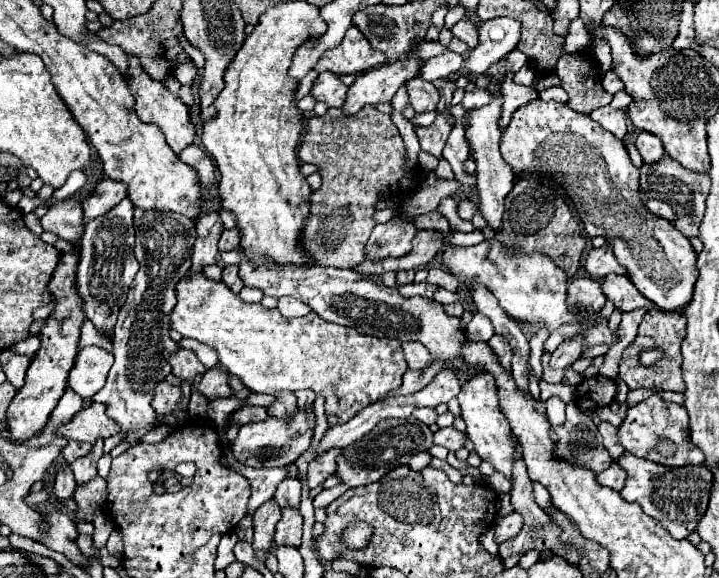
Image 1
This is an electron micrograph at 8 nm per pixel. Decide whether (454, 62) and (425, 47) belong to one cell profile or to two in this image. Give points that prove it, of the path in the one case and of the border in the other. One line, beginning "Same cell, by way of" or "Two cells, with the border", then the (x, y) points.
Two cells, with the border (423, 62), (428, 61), (430, 57), (436, 57), (436, 55), (445, 53), (448, 50)

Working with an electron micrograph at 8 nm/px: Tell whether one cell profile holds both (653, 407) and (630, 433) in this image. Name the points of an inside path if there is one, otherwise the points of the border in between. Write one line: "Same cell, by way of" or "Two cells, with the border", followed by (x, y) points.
Same cell, by way of (655, 427)

